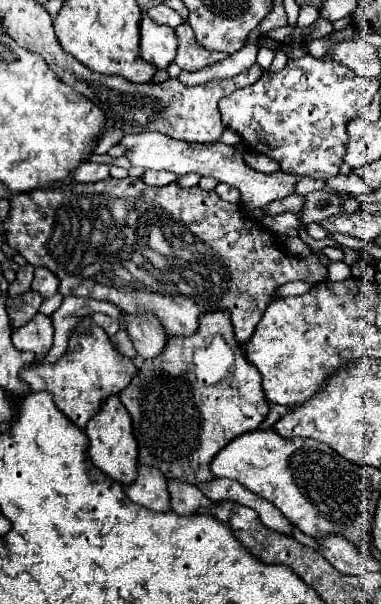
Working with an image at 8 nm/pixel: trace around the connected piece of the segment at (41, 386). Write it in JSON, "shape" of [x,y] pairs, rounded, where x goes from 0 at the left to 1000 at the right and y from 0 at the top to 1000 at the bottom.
{"shape":[[[241,538],[236,551],[226,555],[184,555],[178,584],[168,588],[168,594],[136,604],[115,604],[110,598],[100,598],[94,608],[84,604],[52,614],[52,627],[73,634],[79,647],[136,651],[147,674],[210,710],[220,710],[226,700],[252,687],[252,680],[262,680],[273,661],[283,661],[289,654],[310,654],[357,621],[362,608],[310,581],[278,548],[257,538]]]}

